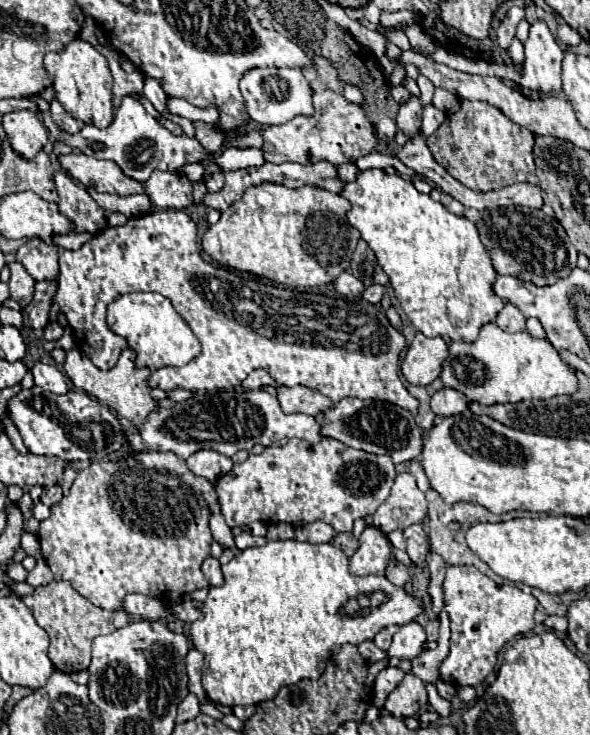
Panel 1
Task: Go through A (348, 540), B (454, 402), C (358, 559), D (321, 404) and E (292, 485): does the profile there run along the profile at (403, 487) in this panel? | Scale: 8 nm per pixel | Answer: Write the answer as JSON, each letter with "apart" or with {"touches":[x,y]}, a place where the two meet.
{"A":"apart","B":"apart","C":{"touches":[379,529]},"D":"apart","E":{"touches":[389,493]}}

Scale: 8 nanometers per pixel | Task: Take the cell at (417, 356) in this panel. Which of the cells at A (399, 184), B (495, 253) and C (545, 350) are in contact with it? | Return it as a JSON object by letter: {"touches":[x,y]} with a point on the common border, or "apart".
{"A":{"touches":[431,336]},"B":"apart","C":{"touches":[446,358]}}

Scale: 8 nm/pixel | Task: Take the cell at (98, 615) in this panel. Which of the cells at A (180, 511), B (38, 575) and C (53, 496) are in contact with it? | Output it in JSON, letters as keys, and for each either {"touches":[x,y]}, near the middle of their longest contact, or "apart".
{"A":{"touches":[83,596]},"B":{"touches":[44,585]},"C":"apart"}

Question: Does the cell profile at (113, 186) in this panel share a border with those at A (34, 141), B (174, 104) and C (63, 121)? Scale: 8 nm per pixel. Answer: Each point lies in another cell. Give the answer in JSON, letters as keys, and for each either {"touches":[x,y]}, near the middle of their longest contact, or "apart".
{"A":"apart","B":"apart","C":"apart"}

